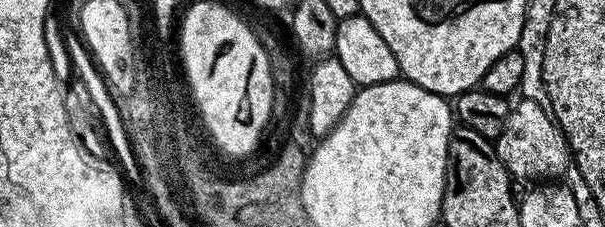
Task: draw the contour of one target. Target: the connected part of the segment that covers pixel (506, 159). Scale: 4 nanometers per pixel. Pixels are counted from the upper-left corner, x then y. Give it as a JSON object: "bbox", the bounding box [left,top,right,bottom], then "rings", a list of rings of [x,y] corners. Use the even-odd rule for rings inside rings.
{"bbox":[495,97,571,181],"rings":[[[525,97],[521,100],[523,101],[510,108],[508,121],[496,138],[495,147],[500,161],[516,180],[541,177],[537,179],[549,181],[564,176],[571,165],[571,154],[565,137],[561,135],[561,130],[550,117],[548,110],[535,101],[536,98]]]}

